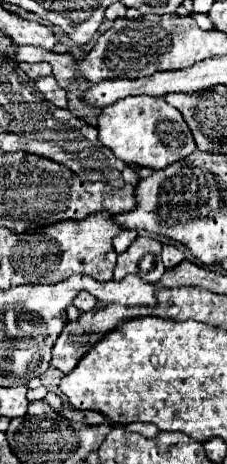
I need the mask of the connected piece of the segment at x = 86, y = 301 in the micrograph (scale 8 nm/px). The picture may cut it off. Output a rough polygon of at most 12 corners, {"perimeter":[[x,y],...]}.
{"perimeter":[[89,292],[77,294],[73,306],[81,312],[93,310],[97,300]]}

